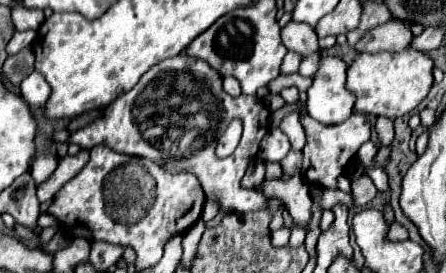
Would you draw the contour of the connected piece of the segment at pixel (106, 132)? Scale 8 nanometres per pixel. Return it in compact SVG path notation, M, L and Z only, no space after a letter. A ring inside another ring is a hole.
M179 53L177 57L153 65L137 87L123 93L105 109L101 119L71 133L69 143L77 143L87 149L93 145L107 145L117 153L147 157L151 161L163 159L163 169L169 173L195 173L206 197L219 201L221 209L227 213L257 211L265 205L267 197L255 189L243 189L241 177L247 171L251 155L259 153L259 143L265 135L259 133L263 101L253 95L229 97L223 91L221 81L223 77L207 61ZM233 119L243 121L243 137L233 155L217 157L217 137L221 137L225 125Z

